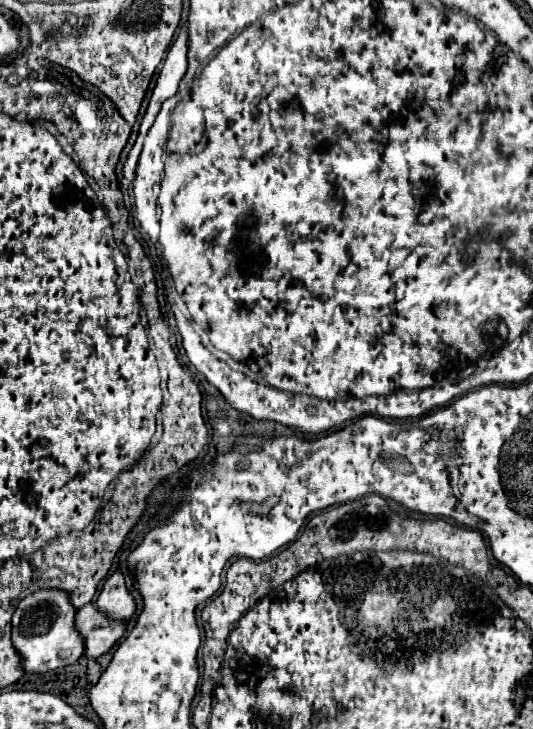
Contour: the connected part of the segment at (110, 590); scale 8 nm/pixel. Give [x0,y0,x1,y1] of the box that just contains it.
[96,572,134,620]

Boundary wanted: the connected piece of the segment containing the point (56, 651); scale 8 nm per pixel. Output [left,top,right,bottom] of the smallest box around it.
[12,590,82,674]

